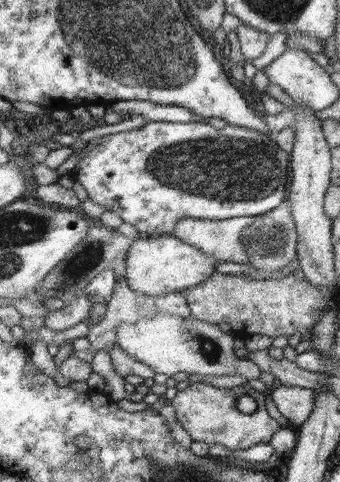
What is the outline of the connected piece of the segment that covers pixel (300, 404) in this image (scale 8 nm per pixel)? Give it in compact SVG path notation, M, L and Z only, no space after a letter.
M280 384L269 392L274 405L292 426L301 426L314 409L316 394L313 390Z

